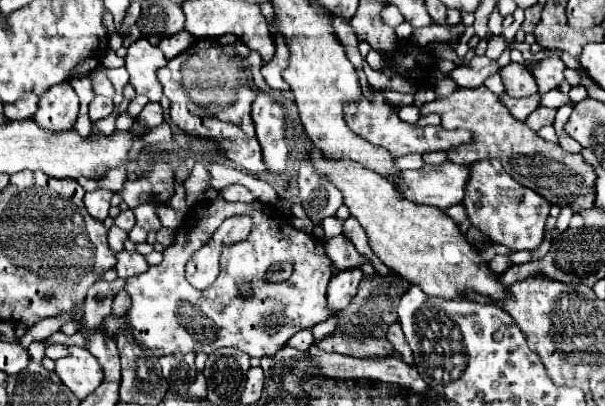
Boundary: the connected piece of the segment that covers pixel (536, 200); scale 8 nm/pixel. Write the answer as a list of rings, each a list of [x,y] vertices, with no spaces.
[[[486,159],[472,165],[472,177],[462,203],[466,207],[470,223],[480,229],[490,241],[502,243],[514,251],[538,249],[542,245],[550,203],[542,195],[514,181],[496,159]]]

